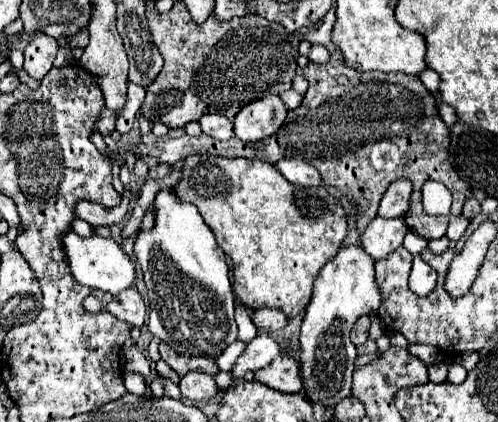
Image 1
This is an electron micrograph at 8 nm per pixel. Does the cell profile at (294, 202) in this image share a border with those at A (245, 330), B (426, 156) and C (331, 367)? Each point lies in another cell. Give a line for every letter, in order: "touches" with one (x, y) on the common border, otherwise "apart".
A: touches (244, 305)
B: touches (230, 157)
C: touches (317, 276)

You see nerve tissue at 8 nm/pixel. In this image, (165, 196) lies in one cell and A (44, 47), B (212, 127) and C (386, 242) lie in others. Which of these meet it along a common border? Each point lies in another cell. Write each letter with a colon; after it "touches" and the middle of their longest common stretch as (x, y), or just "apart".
A: apart
B: apart
C: apart

